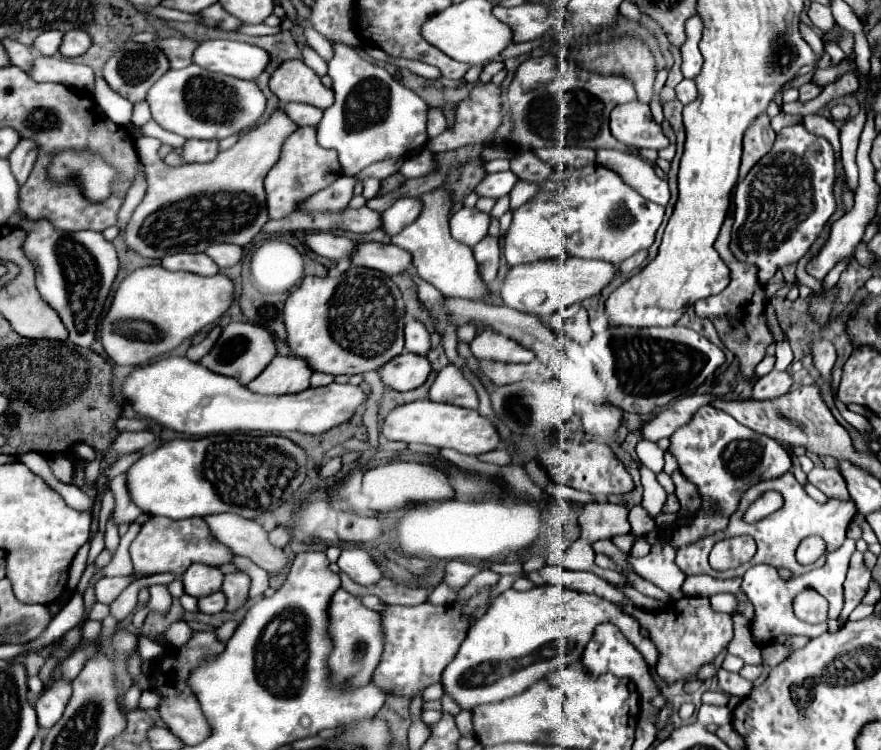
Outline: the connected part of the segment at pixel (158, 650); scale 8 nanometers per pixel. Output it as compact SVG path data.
M138 635L138 647L141 656L141 663L155 659L166 653L165 647L152 641L146 636Z

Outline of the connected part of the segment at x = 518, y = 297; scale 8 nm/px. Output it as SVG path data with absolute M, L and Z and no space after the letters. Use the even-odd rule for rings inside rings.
M555 258L539 260L531 264L521 264L509 269L499 294L509 308L535 316L553 316L555 312L577 304L585 298L599 294L611 280L617 278L619 266L603 260L585 260L585 258Z

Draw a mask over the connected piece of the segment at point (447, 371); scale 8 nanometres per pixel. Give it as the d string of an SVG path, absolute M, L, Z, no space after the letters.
M445 366L439 376L435 378L431 390L429 390L429 398L433 402L447 402L447 404L455 404L455 406L463 406L463 408L477 408L479 400L477 400L477 392L473 388L473 384L463 376L463 372L455 366Z

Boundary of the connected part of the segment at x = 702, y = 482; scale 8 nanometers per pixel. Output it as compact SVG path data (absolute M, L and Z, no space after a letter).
M711 405L701 406L695 416L671 436L669 450L675 454L683 476L697 484L699 494L703 496L701 514L715 504L725 516L729 516L735 512L743 490L759 480L781 476L793 468L793 458L787 448L775 439L741 425L732 416Z

